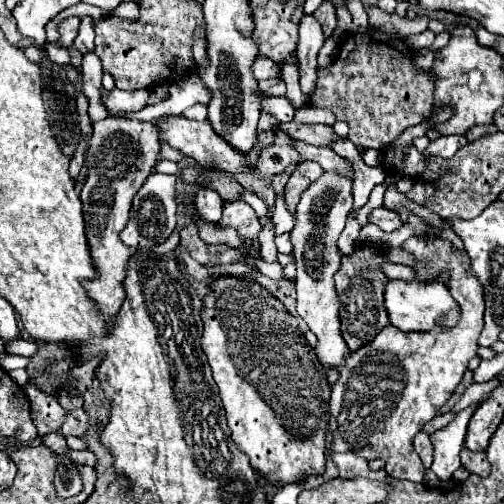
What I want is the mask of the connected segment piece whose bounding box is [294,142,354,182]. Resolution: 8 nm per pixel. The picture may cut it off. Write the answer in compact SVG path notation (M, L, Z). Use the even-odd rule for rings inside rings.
M304 142L294 144L300 152L302 160L314 160L318 162L324 170L328 172L338 172L340 176L346 176L354 182L354 166L348 160L342 160L342 156L338 156L332 148L320 148L320 146L310 146Z

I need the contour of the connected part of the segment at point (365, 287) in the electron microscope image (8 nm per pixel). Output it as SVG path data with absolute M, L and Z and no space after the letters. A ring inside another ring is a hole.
M360 242L350 256L342 256L342 266L334 274L336 292L340 296L342 336L352 352L356 352L356 348L362 348L362 344L370 344L370 340L374 340L374 336L390 324L384 306L384 288L390 282L390 278L382 272L382 266L386 262L390 260L382 248L374 246L372 242Z

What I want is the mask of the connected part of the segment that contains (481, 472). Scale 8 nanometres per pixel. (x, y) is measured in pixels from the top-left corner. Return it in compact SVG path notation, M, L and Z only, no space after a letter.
M462 448L460 458L462 458L462 466L468 472L478 474L478 476L488 476L490 474L490 464L486 460L486 452L470 452L470 450Z

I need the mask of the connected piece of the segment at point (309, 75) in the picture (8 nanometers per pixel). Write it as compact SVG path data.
M304 14L300 20L300 42L298 42L298 62L300 62L300 86L304 92L304 102L316 86L316 54L324 44L322 26L314 14Z

